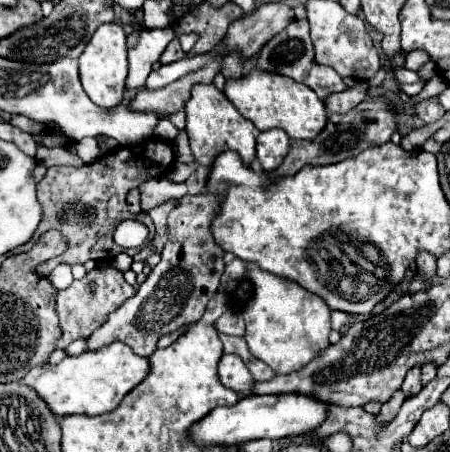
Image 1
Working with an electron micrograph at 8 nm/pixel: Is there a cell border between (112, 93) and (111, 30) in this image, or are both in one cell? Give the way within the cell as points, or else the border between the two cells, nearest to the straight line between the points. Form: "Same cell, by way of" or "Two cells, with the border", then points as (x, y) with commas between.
Same cell, by way of (103, 89)

